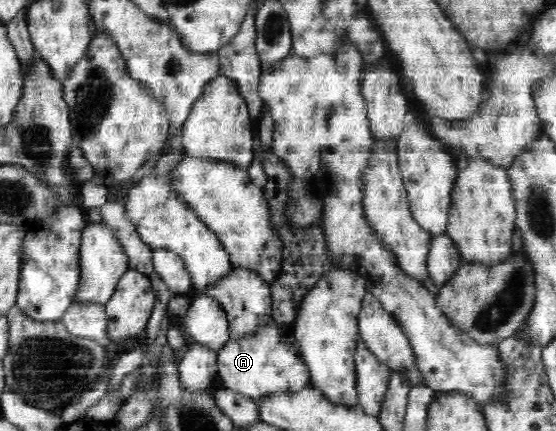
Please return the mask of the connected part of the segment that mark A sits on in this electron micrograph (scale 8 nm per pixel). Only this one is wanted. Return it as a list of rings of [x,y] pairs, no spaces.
[[[270,323],[261,330],[252,333],[250,337],[241,340],[229,339],[225,342],[218,356],[218,379],[225,389],[243,394],[243,397],[253,400],[267,398],[268,396],[281,393],[295,393],[311,387],[310,370],[303,361],[300,344],[294,337],[294,323],[281,324]]]

